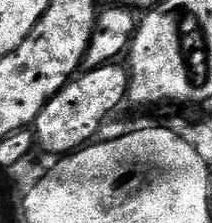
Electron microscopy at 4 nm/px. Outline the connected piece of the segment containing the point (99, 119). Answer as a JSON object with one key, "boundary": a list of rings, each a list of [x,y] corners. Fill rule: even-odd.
{"boundary":[[[111,63],[79,72],[67,81],[34,120],[32,128],[37,144],[57,155],[69,155],[91,144],[99,136],[98,128],[105,123],[106,116],[116,112],[122,101],[124,105],[129,91],[130,74],[125,64]]]}

